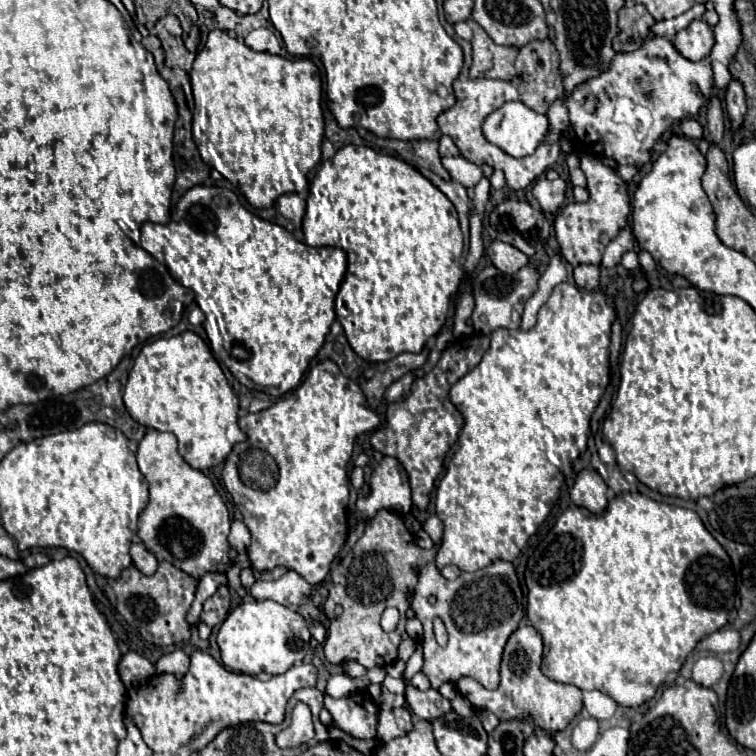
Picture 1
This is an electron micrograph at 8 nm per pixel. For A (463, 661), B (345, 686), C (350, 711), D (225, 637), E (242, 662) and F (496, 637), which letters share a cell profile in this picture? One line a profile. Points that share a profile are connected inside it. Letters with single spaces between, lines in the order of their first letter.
A F
B
C
D E

